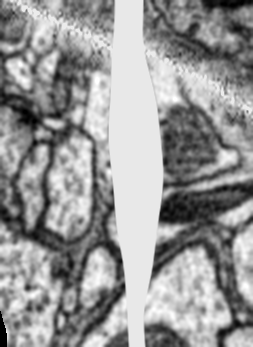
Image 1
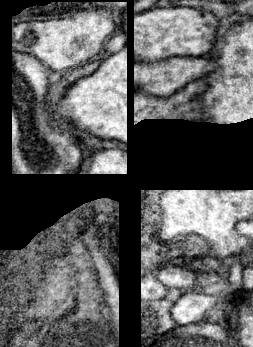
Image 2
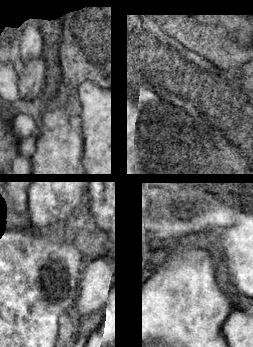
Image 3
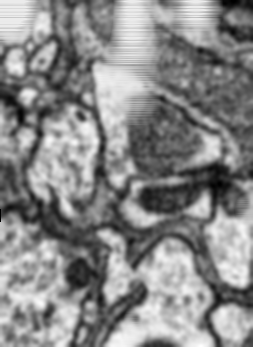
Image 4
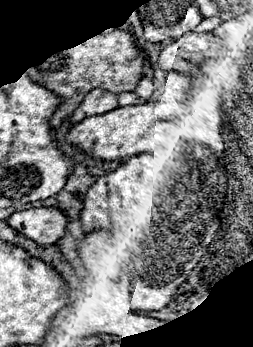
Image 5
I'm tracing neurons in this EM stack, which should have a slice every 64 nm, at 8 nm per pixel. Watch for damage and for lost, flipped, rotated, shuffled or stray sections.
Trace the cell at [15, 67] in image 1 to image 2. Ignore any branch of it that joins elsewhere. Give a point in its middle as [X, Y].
[191, 306]

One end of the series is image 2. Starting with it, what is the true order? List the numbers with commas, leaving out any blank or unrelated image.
2, 1, 4, 3, 5

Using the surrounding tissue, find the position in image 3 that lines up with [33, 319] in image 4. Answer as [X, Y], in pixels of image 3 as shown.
[14, 321]

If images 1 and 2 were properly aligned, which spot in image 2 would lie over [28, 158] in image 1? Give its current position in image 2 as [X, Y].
[140, 89]

